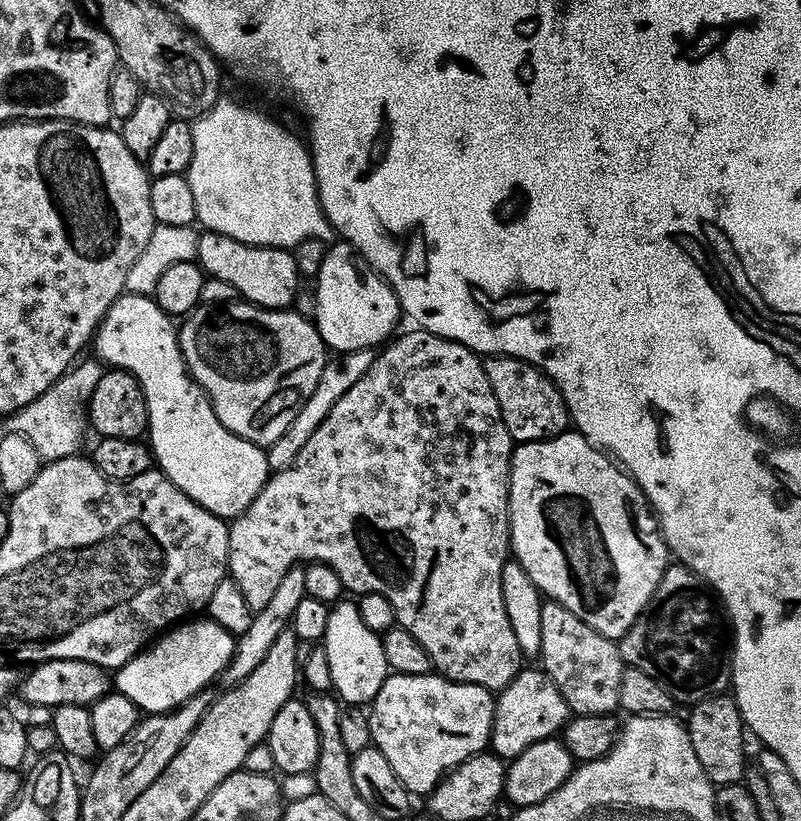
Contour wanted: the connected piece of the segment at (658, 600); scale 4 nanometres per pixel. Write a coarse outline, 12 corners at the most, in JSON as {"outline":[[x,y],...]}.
{"outline":[[669,563],[618,641],[676,704],[729,691],[716,591]]}

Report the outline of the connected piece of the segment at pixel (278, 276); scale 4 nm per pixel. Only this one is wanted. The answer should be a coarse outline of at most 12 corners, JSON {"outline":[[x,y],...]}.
{"outline":[[199,233],[195,259],[260,308],[291,309],[302,275],[287,248]]}

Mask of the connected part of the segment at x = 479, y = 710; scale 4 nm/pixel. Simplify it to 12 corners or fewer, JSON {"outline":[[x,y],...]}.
{"outline":[[397,672],[374,747],[424,798],[489,747],[493,693]]}

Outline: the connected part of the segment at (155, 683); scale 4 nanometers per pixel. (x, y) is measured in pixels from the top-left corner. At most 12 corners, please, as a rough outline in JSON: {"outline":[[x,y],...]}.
{"outline":[[188,618],[115,669],[141,713],[205,691],[235,653],[232,633]]}

